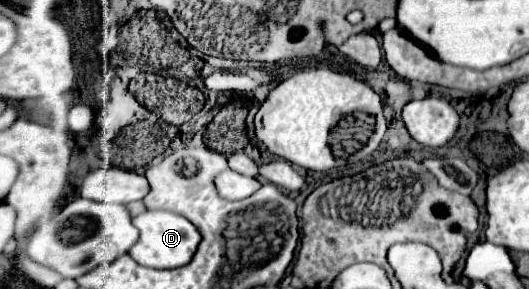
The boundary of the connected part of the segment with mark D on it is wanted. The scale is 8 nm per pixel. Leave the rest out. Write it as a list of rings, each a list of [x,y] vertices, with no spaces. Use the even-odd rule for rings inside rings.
[[[147,210],[133,218],[133,224],[139,228],[141,236],[139,242],[131,248],[131,256],[135,262],[151,268],[179,268],[191,262],[197,246],[201,242],[199,230],[181,214],[167,212],[167,210]]]

